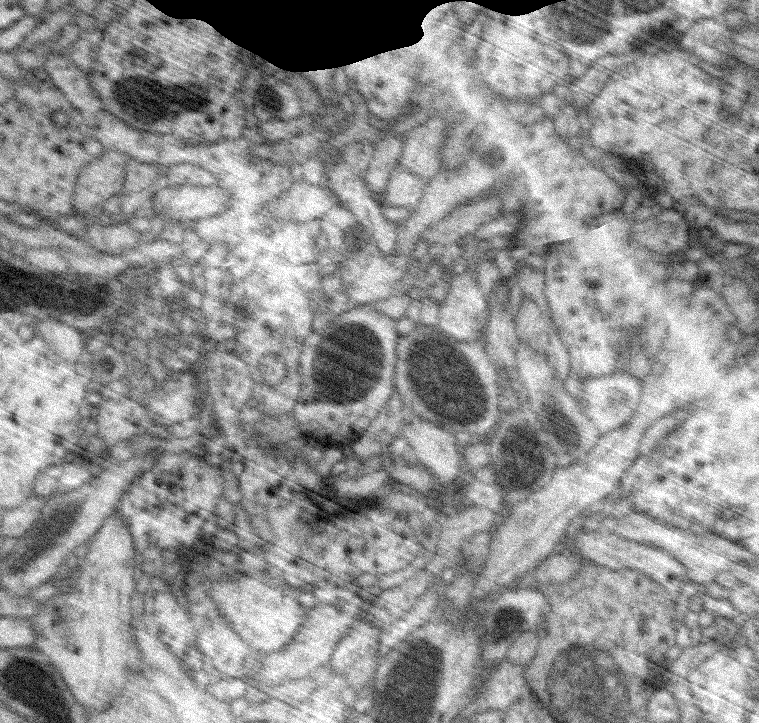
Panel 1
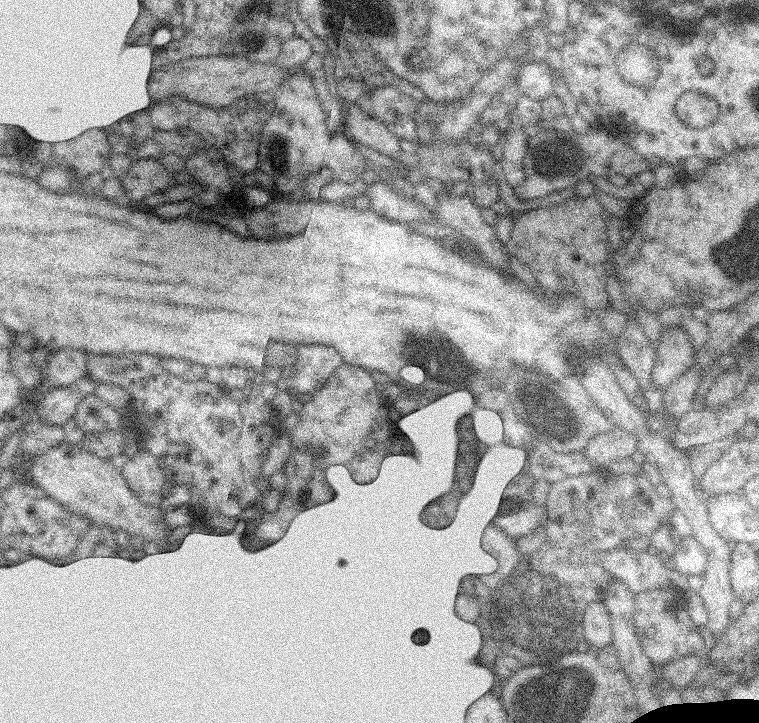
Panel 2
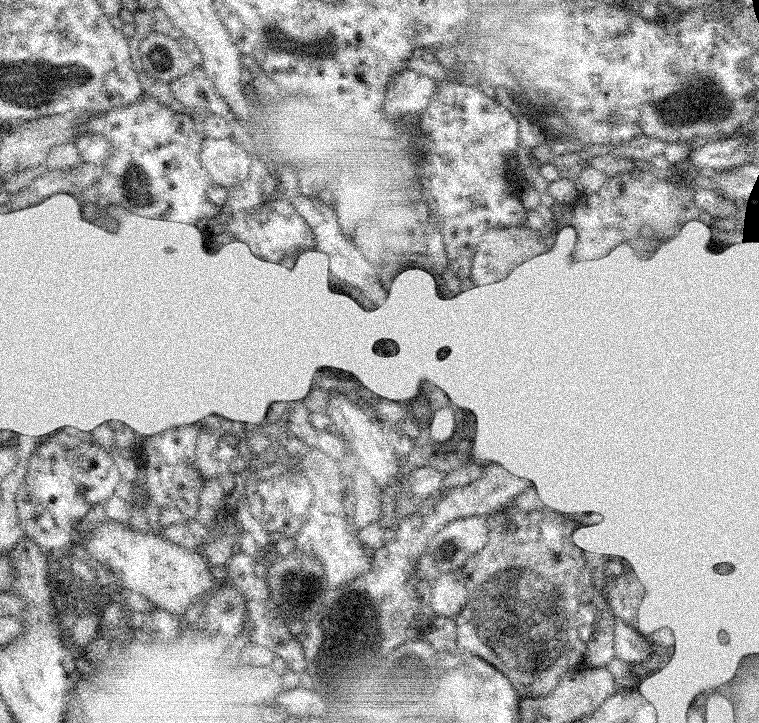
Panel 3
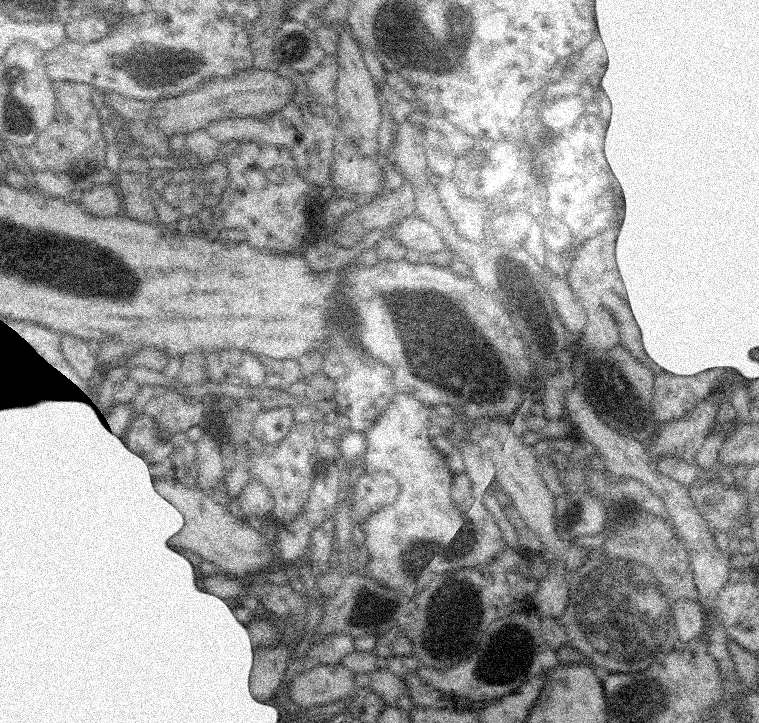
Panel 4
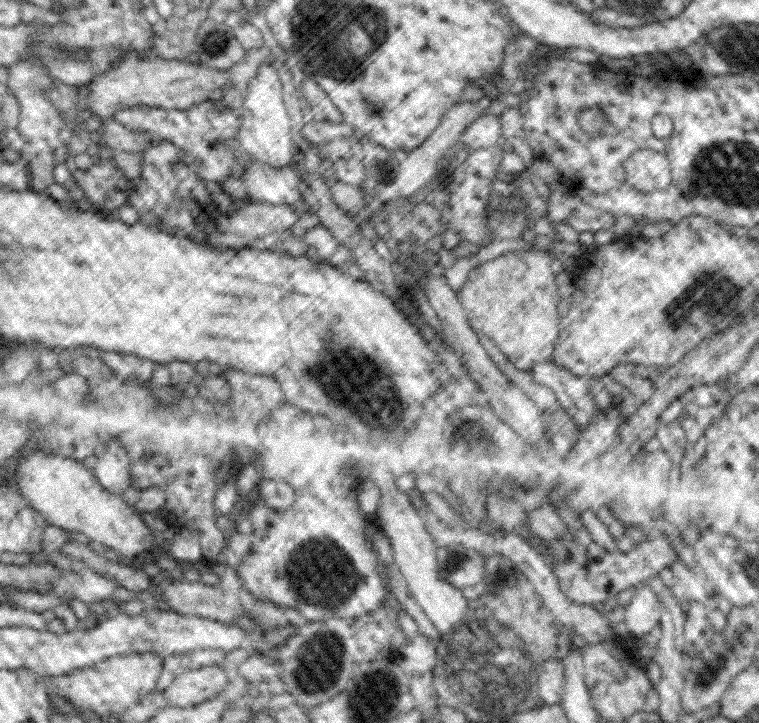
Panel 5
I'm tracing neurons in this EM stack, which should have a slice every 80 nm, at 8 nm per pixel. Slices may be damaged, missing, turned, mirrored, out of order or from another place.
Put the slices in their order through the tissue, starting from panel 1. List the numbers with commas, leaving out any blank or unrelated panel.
1, 3, 4, 5, 2

